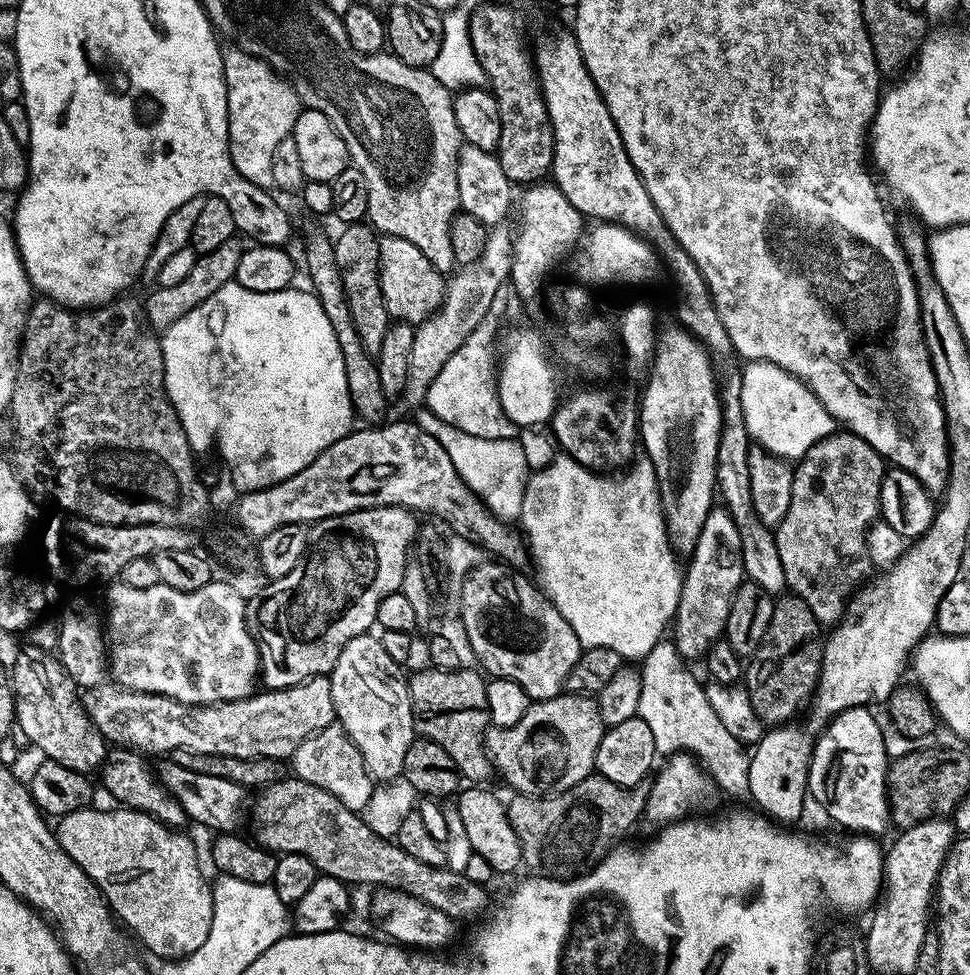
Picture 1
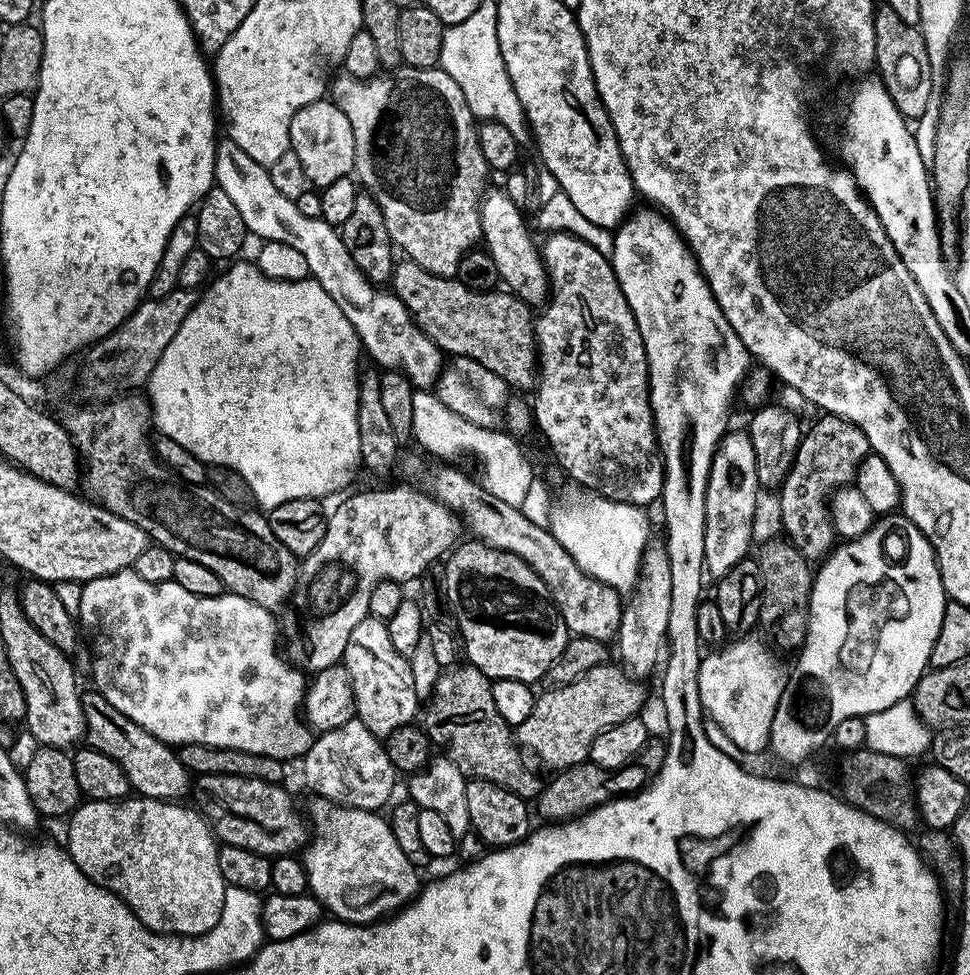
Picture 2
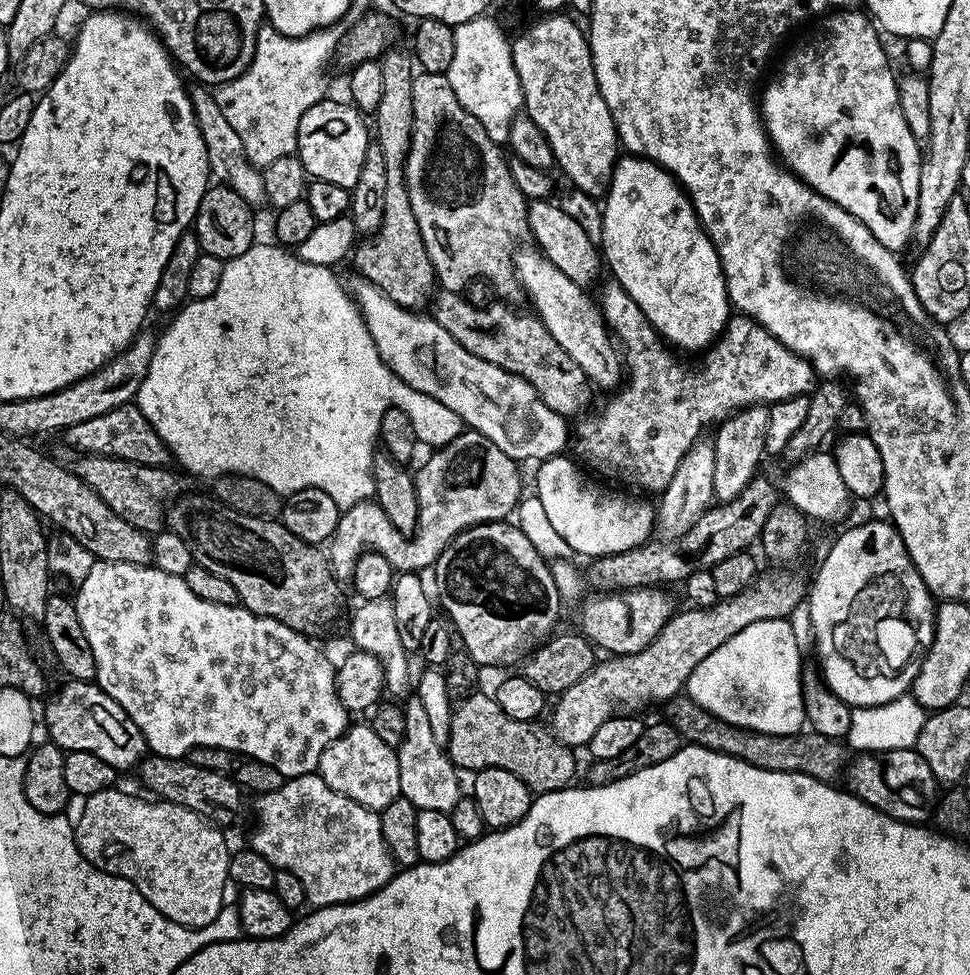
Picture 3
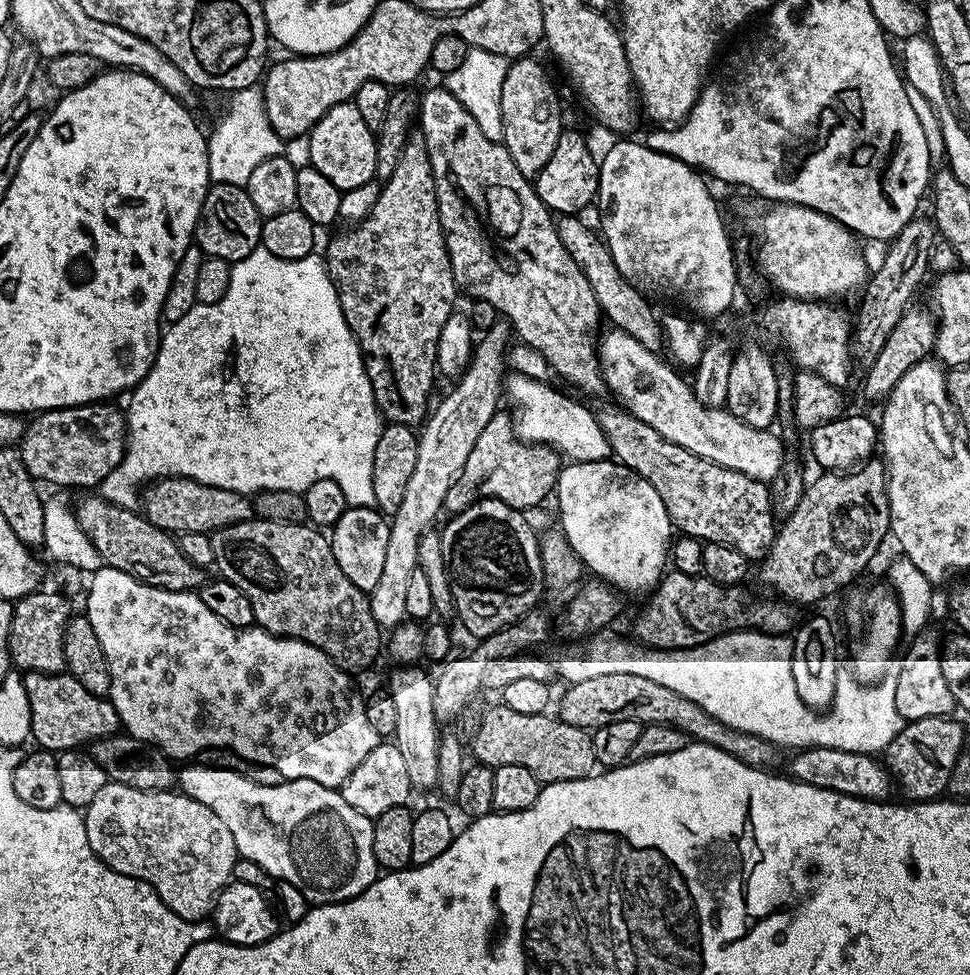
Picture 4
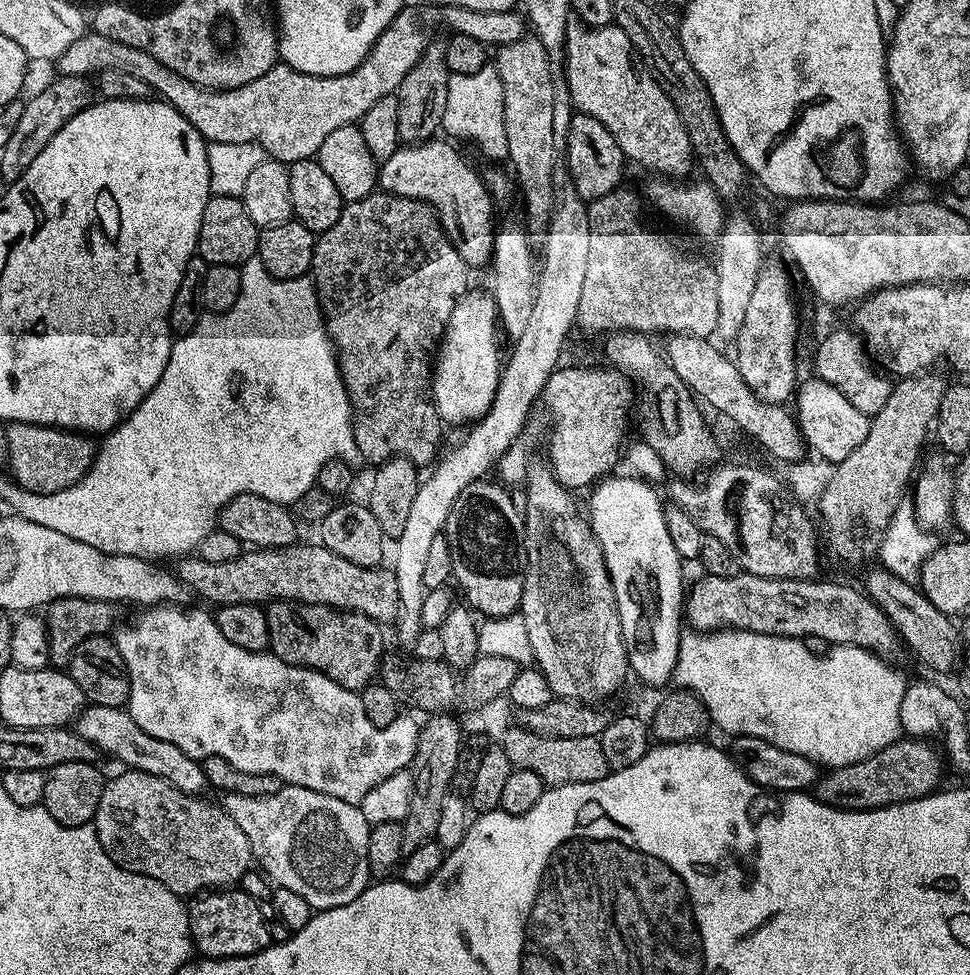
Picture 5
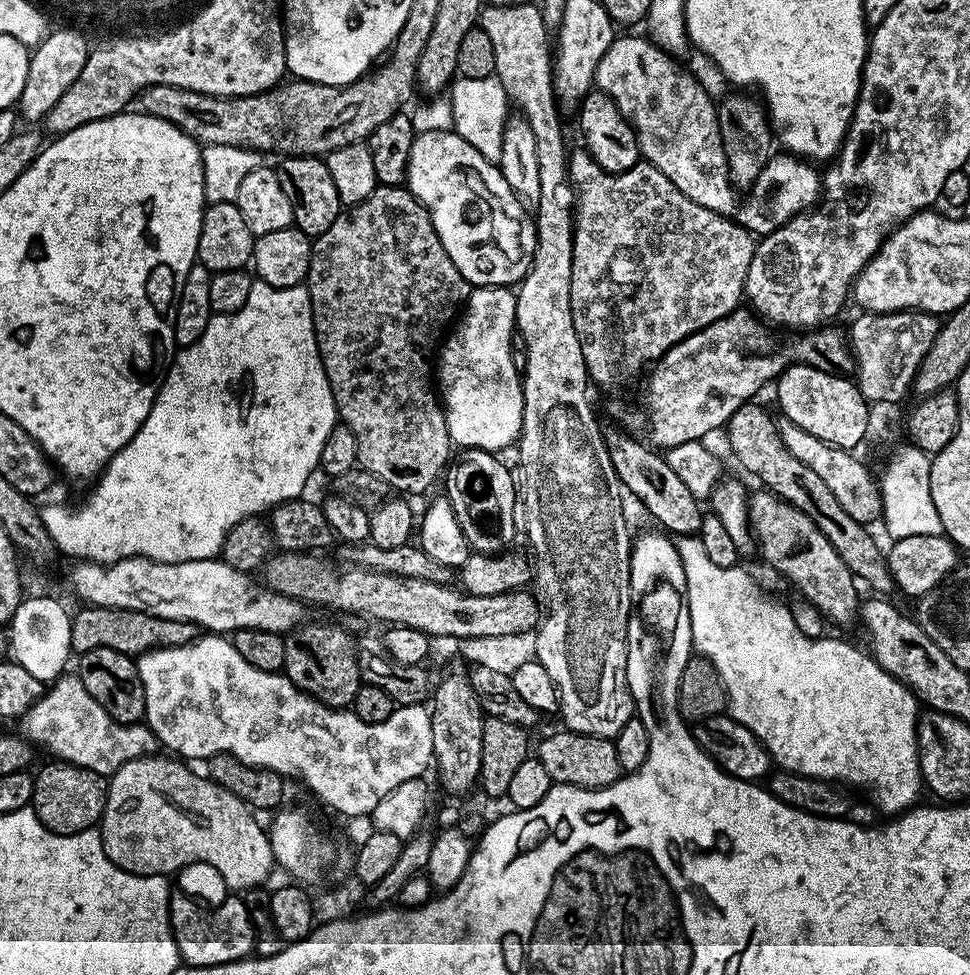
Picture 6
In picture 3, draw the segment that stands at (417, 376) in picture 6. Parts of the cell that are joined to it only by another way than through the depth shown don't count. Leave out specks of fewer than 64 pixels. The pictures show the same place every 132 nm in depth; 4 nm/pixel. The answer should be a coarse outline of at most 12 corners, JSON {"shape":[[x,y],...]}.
{"shape":[[379,59],[374,140],[386,158],[382,226],[355,245],[355,271],[403,308],[438,281],[404,163],[414,126],[414,60]]}

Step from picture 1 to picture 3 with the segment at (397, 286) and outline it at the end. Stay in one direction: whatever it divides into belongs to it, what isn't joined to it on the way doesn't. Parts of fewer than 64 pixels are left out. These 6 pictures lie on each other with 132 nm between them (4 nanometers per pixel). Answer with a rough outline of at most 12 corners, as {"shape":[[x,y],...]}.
{"shape":[[435,293],[431,315],[470,354],[579,417],[592,381],[539,316]]}

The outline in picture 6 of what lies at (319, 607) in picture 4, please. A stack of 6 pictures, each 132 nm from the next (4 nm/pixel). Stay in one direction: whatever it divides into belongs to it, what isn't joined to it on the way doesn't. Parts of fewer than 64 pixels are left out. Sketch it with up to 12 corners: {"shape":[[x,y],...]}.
{"shape":[[305,622],[284,636],[282,672],[333,710],[362,677],[347,627]]}

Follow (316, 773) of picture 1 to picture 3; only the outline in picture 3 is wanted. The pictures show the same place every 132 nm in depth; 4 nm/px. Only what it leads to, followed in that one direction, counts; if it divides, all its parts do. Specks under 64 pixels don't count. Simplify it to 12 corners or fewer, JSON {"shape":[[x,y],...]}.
{"shape":[[353,723],[318,775],[379,810],[399,798],[397,749]]}

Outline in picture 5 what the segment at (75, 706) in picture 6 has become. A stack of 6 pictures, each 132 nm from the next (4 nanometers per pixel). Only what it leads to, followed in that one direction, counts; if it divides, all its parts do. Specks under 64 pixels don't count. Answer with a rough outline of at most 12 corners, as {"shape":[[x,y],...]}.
{"shape":[[92,704],[74,727],[105,757],[205,791],[201,761],[146,734],[127,711]]}

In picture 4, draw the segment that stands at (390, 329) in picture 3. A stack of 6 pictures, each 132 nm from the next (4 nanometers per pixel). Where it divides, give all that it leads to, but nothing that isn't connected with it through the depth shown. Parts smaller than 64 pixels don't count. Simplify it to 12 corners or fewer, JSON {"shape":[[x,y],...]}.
{"shape":[[509,375],[514,435],[581,464],[609,459],[595,413]]}

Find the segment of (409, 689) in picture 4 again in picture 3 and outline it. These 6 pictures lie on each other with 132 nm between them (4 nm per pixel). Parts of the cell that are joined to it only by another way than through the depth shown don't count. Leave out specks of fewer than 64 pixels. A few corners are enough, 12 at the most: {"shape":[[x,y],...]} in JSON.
{"shape":[[419,697],[403,705],[400,794],[449,813],[458,770],[434,741]]}

